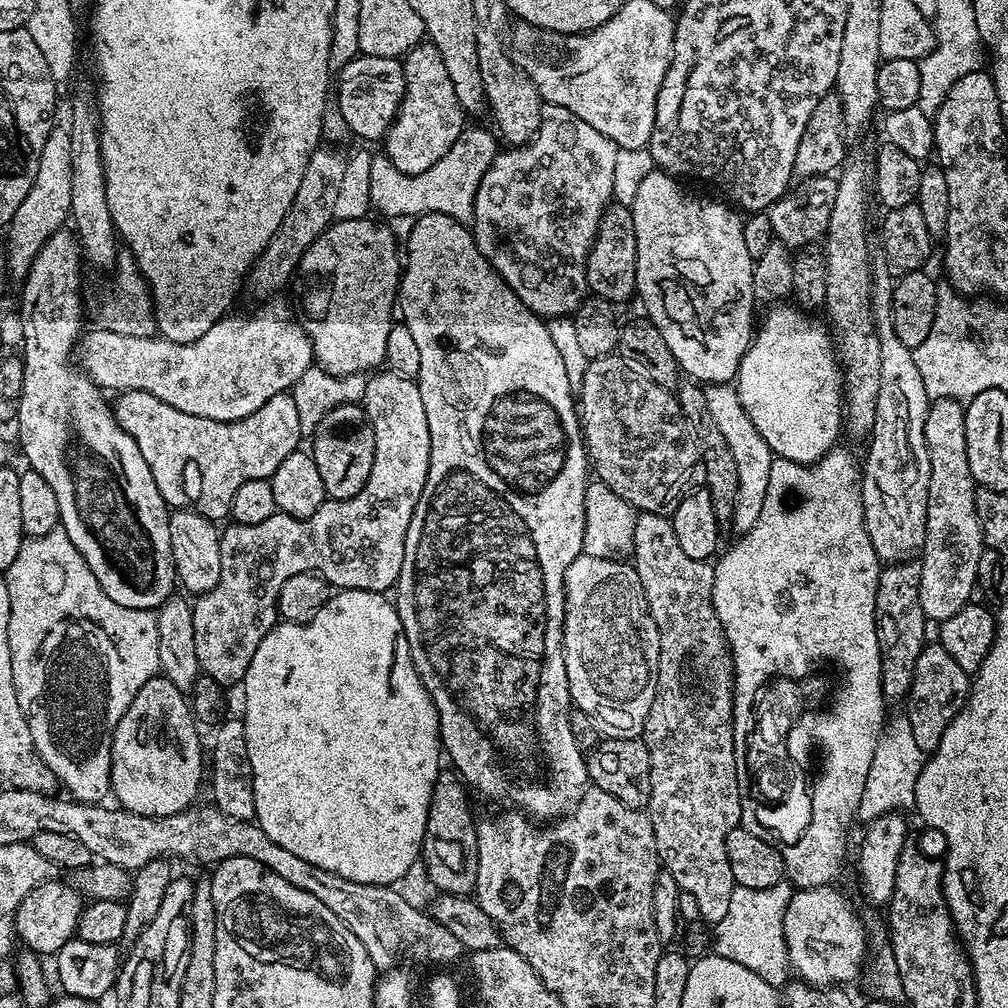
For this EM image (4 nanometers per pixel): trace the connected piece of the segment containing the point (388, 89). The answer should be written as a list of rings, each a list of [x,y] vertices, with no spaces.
[[[395,56],[354,57],[344,68],[339,69],[340,93],[335,93],[334,104],[340,109],[349,133],[364,140],[383,141],[388,128],[396,121],[400,103],[406,90],[403,63]]]

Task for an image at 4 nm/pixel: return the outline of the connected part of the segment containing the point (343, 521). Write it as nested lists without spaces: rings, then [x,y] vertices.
[[[380,370],[368,376],[362,407],[372,424],[376,443],[374,466],[362,491],[345,500],[325,499],[324,505],[305,520],[277,514],[257,524],[232,522],[228,529],[225,527],[221,531],[222,574],[218,578],[218,586],[209,592],[199,593],[192,604],[194,647],[198,650],[200,671],[214,678],[214,682],[231,686],[243,681],[250,658],[254,658],[254,650],[258,650],[258,642],[262,642],[262,638],[266,638],[266,634],[278,623],[276,603],[286,578],[315,572],[336,590],[357,588],[383,593],[387,593],[399,578],[406,530],[410,530],[410,518],[418,506],[418,498],[426,486],[426,474],[430,470],[430,426],[426,422],[426,406],[422,406],[420,385],[416,380]]]

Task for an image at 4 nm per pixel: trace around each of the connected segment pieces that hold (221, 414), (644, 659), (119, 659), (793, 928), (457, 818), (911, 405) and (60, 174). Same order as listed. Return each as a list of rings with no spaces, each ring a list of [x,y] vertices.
[[[269,298],[263,301],[262,306],[257,312],[252,312],[243,320],[240,316],[232,316],[226,314],[218,322],[214,322],[214,326],[210,326],[210,330],[206,330],[206,334],[202,334],[202,338],[198,338],[194,342],[186,342],[179,344],[173,340],[165,340],[159,334],[151,336],[131,336],[130,334],[118,334],[111,332],[109,328],[96,326],[96,329],[87,336],[82,344],[82,352],[84,348],[84,364],[83,371],[87,372],[89,378],[99,386],[101,390],[107,390],[112,394],[122,392],[145,392],[146,394],[154,394],[154,398],[158,398],[162,402],[166,402],[166,406],[174,406],[174,410],[182,410],[182,414],[194,414],[194,418],[210,418],[218,422],[226,422],[229,424],[231,420],[241,420],[250,414],[254,414],[254,410],[258,410],[262,406],[266,406],[266,402],[270,402],[270,398],[274,398],[278,394],[288,392],[294,386],[294,382],[298,382],[298,378],[302,378],[302,374],[306,374],[306,370],[313,367],[314,357],[312,354],[312,340],[308,337],[308,329],[303,323],[292,317],[292,308],[284,301],[284,298]]]
[[[581,555],[570,562],[570,566],[564,575],[564,661],[566,662],[566,678],[570,686],[573,705],[579,711],[591,716],[597,725],[605,729],[613,728],[613,733],[624,738],[640,738],[644,735],[646,718],[650,714],[650,706],[654,706],[654,694],[656,693],[656,667],[660,657],[660,639],[658,638],[658,626],[654,626],[654,618],[648,609],[646,594],[642,590],[642,582],[638,578],[635,567],[623,559],[607,560],[606,558],[594,558]]]
[[[63,530],[45,536],[25,539],[18,558],[3,573],[10,594],[10,626],[8,641],[12,651],[12,673],[16,690],[42,694],[50,682],[60,682],[60,692],[68,692],[78,718],[86,720],[86,728],[96,728],[92,738],[100,734],[100,792],[109,795],[112,786],[112,735],[122,714],[134,702],[134,694],[160,672],[158,658],[158,622],[155,611],[146,608],[118,606],[114,598],[102,590],[98,578],[86,566],[86,558],[78,554],[74,542]]]
[[[827,884],[817,888],[793,891],[784,915],[784,937],[788,962],[801,981],[813,986],[848,986],[851,980],[861,979],[866,964],[866,933],[861,917],[852,904]]]
[[[441,770],[438,778],[434,782],[434,794],[432,801],[428,807],[428,817],[426,818],[426,834],[424,835],[424,842],[422,845],[422,868],[428,871],[428,880],[436,887],[437,893],[443,894],[449,892],[455,896],[466,896],[476,891],[476,879],[478,878],[478,838],[476,837],[476,826],[478,823],[477,817],[472,817],[472,812],[468,809],[468,796],[470,797],[469,789],[466,787],[463,780],[460,779],[460,773],[455,770]]]
[[[876,254],[872,258],[872,313],[874,314],[874,322],[878,330],[878,347],[880,349],[882,367],[878,369],[878,406],[876,407],[876,417],[874,418],[874,426],[870,433],[868,444],[868,457],[862,460],[862,475],[860,477],[860,497],[862,498],[862,506],[864,507],[864,525],[866,526],[866,534],[870,534],[870,542],[876,551],[876,557],[885,565],[899,564],[902,560],[913,559],[924,547],[924,535],[926,534],[926,518],[928,517],[928,491],[930,490],[930,454],[926,446],[926,414],[928,413],[928,405],[930,398],[926,394],[926,386],[922,386],[922,374],[918,374],[918,366],[914,366],[914,358],[912,357],[912,349],[902,346],[902,342],[898,342],[898,334],[894,334],[894,318],[892,317],[892,290],[894,287],[893,273],[889,272],[888,264],[884,260],[883,255]]]
[[[56,126],[46,138],[46,146],[42,146],[42,158],[38,162],[38,174],[34,178],[34,186],[30,186],[30,194],[22,198],[22,206],[18,206],[12,215],[12,222],[6,229],[8,241],[8,270],[13,277],[24,278],[32,268],[36,255],[42,246],[69,223],[70,210],[70,134],[67,127]]]

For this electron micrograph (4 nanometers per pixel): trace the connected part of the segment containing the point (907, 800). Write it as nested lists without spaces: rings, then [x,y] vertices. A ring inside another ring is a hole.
[[[900,716],[885,725],[874,754],[859,802],[857,817],[864,822],[888,812],[911,809],[915,805],[918,775],[924,769],[926,754],[920,751],[906,716]]]

